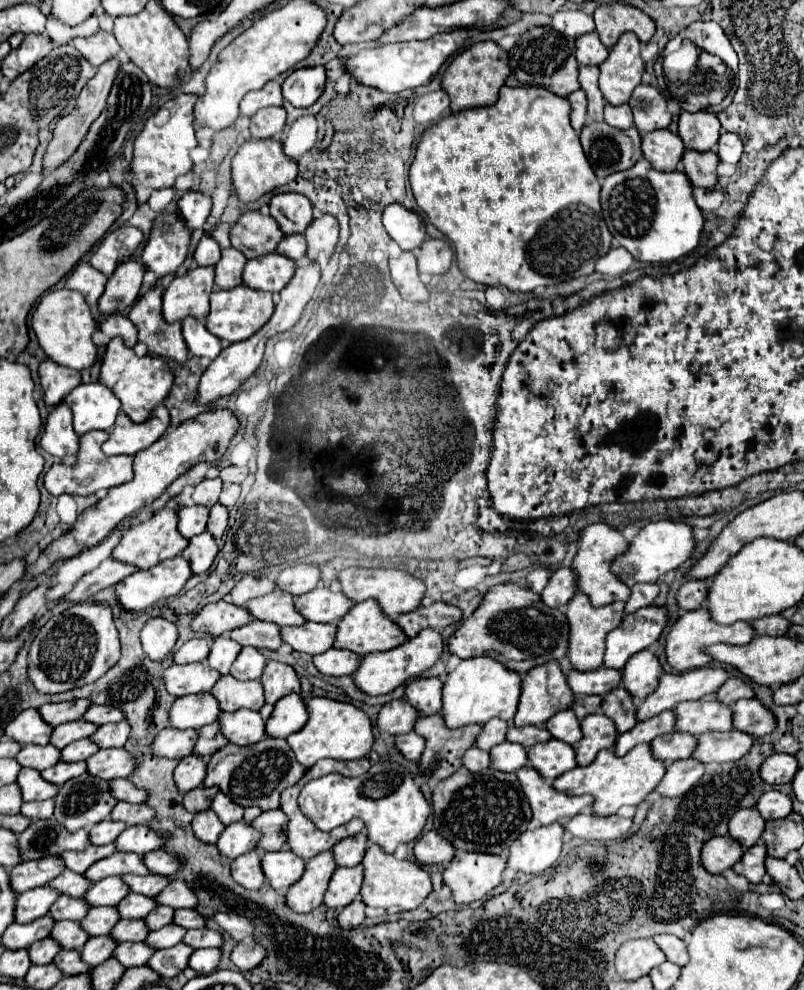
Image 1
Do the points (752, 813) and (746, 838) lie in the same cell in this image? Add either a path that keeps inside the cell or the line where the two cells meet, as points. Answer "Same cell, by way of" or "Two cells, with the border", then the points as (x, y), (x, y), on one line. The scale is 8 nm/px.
Same cell, by way of (749, 826)

